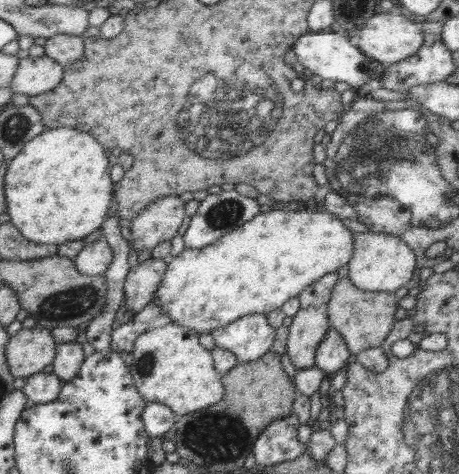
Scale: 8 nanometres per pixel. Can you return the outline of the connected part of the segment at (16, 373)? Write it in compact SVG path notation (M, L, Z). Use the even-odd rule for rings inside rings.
M34 326L32 328L20 329L5 346L6 364L10 374L14 378L25 378L40 373L45 366L52 364L56 356L56 343L50 335L50 328Z

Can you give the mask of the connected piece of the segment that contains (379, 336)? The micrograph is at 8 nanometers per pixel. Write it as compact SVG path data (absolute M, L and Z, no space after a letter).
M349 277L339 278L327 306L329 326L342 335L352 356L370 347L380 347L396 322L394 313L399 307L398 300L394 293L363 291Z

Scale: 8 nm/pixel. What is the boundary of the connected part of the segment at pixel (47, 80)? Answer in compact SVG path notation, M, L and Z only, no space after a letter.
M48 55L19 60L17 71L9 87L14 92L36 96L56 88L62 80L64 66Z

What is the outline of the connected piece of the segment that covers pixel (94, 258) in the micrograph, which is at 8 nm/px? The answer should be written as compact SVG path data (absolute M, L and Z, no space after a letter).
M104 238L84 245L82 251L73 259L76 271L82 275L104 275L112 263L114 253Z

